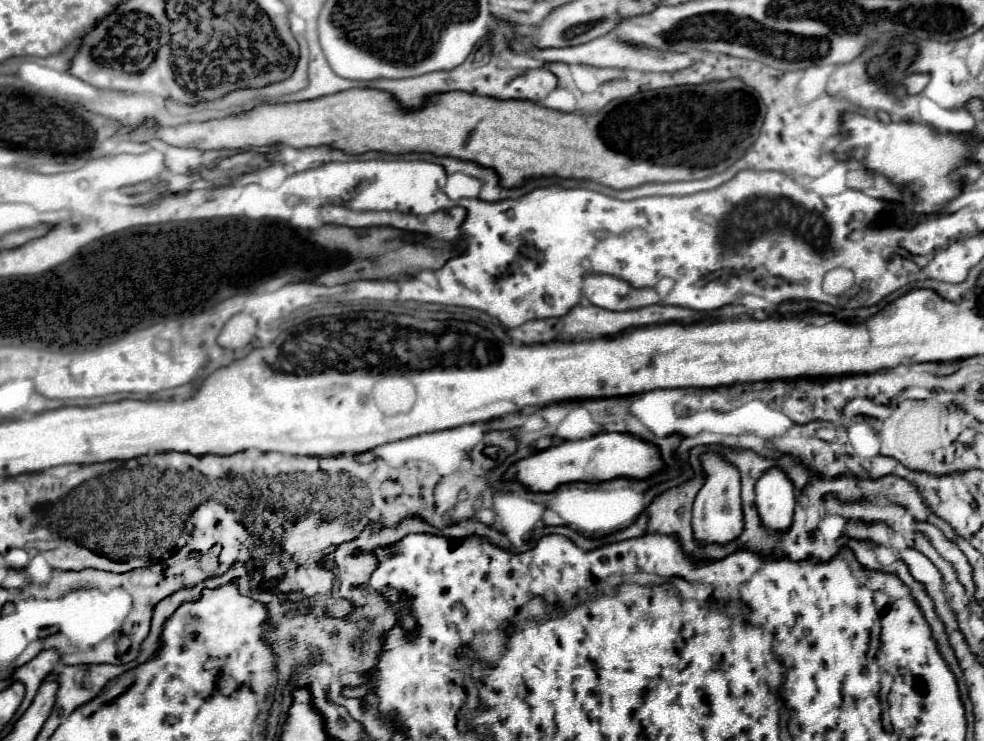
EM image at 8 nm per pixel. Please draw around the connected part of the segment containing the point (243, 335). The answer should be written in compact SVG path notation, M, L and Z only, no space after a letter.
M235 314L235 318L231 318L221 330L217 344L221 348L239 350L245 348L255 338L255 332L257 332L257 322L249 314Z

